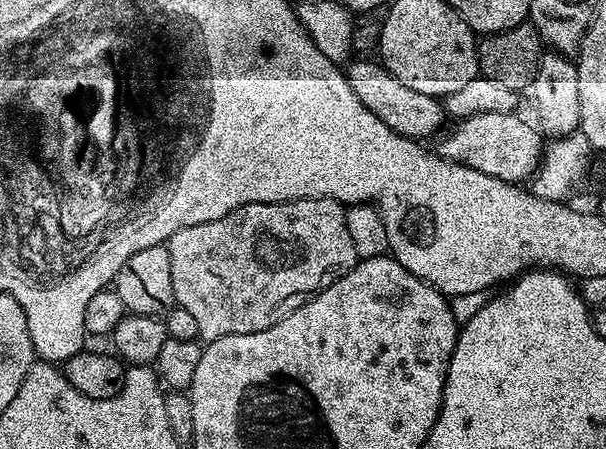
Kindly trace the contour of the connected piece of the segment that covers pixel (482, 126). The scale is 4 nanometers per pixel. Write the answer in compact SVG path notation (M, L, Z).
M509 111L476 113L476 117L459 119L453 124L454 128L451 126L437 140L437 153L461 167L471 167L480 173L488 173L488 177L496 177L505 183L525 184L534 178L538 164L542 162L544 136L531 120L530 124L520 116L521 114Z

